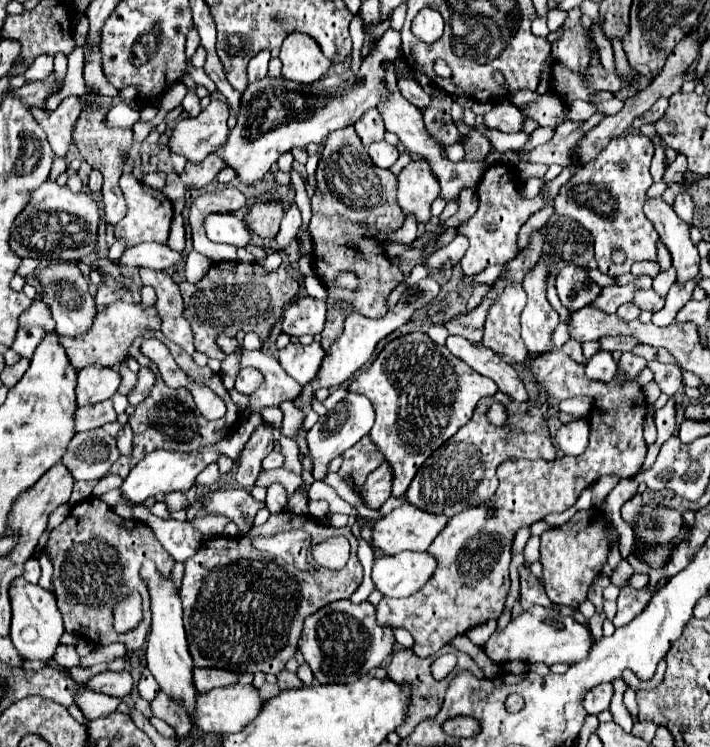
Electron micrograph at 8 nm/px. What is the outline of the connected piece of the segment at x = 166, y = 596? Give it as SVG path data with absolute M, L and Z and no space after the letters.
M144 562L140 568L140 578L144 578L148 592L150 592L150 608L152 608L152 628L146 644L146 666L154 674L160 688L182 702L186 712L192 712L196 706L196 688L192 684L192 656L188 654L188 642L186 632L182 624L182 602L176 588L176 582L172 578L160 578L160 572L156 570L154 562Z

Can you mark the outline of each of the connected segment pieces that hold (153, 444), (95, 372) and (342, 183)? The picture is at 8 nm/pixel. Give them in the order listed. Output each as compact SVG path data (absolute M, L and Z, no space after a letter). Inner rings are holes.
M166 340L166 346L170 348L172 356L176 356L176 360L180 358L178 366L184 370L184 372L190 372L190 378L200 382L200 384L206 384L206 386L212 386L212 390L226 402L228 410L224 414L224 418L216 420L216 422L210 422L206 418L202 418L194 406L194 400L192 400L192 394L188 390L170 390L162 378L158 376L156 372L156 382L154 382L154 390L148 394L148 398L144 402L140 402L140 406L136 406L136 412L130 416L128 424L132 426L132 432L134 432L134 448L132 448L132 454L130 456L120 456L120 460L112 466L110 474L118 474L120 478L126 478L128 472L150 452L154 450L160 450L160 448L168 448L168 450L180 450L180 452L190 452L190 450L198 450L202 446L208 446L208 444L214 444L218 440L222 440L232 428L234 424L238 422L238 406L230 400L228 392L224 390L222 386L222 378L218 374L214 374L208 366L206 368L200 368L192 362L192 358L180 348L176 346L174 342Z
M88 366L78 372L76 402L78 406L90 406L104 402L114 396L120 386L120 374L114 368L96 368Z
M352 126L332 132L322 150L322 158L316 168L316 194L312 196L312 220L310 236L314 242L312 268L326 288L328 320L322 330L322 344L332 344L342 334L344 318L352 310L364 316L378 318L378 312L388 312L388 294L406 280L396 266L390 264L386 250L374 240L376 232L396 232L404 222L404 212L396 202L396 176L390 170L372 166L372 160L364 154L364 148ZM360 224L366 224L360 228ZM342 272L354 272L358 276L358 288L348 290L336 286L336 278ZM340 302L348 302L350 310L342 310Z

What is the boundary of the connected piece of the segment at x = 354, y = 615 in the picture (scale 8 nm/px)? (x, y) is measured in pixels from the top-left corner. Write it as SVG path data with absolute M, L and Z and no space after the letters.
M340 600L320 608L304 620L298 650L320 684L348 684L378 668L394 652L394 642L392 628L376 622L376 608L370 602L352 604Z

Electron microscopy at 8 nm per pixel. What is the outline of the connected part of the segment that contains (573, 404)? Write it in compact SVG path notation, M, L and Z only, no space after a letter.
M572 398L560 402L560 412L568 412L574 416L586 416L592 410L592 400L590 398Z

